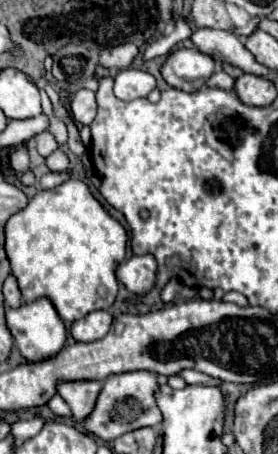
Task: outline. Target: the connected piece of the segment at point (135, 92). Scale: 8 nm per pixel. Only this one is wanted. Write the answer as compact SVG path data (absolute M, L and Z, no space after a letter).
M124 69L114 77L114 93L122 101L148 97L152 89L156 89L156 79L140 69Z

